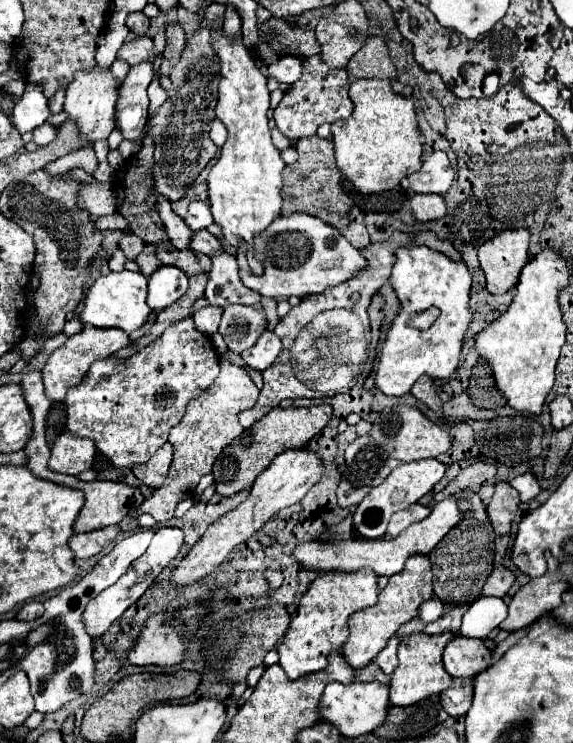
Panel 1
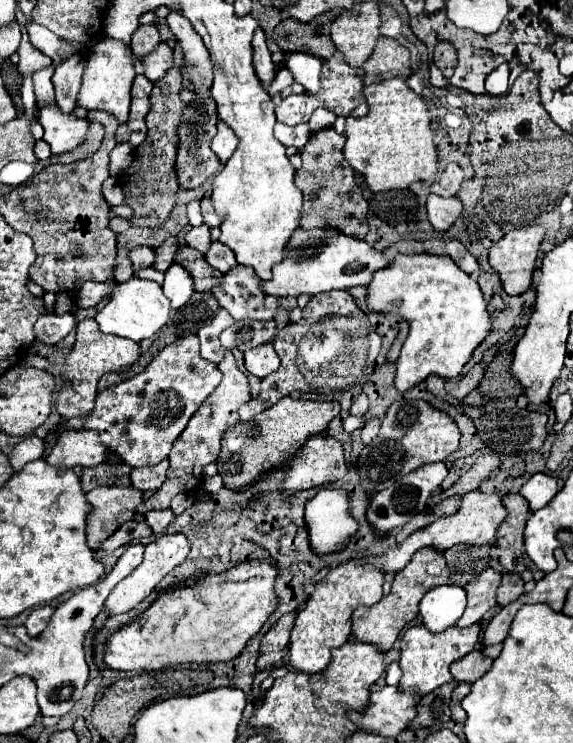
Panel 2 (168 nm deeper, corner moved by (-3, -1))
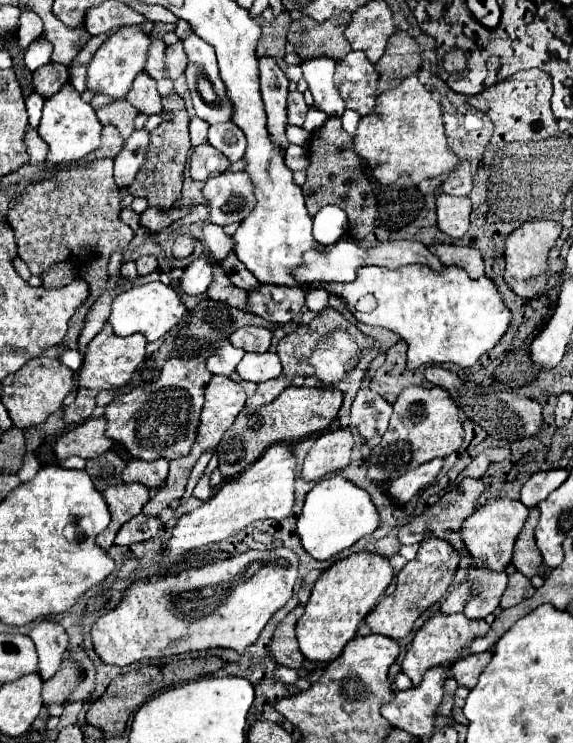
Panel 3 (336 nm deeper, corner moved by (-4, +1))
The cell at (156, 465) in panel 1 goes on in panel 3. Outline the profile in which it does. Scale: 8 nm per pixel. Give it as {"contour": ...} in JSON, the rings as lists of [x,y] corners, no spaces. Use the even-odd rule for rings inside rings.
{"contour":[[[159,458],[155,462],[147,462],[147,460],[131,460],[121,478],[123,482],[131,484],[131,482],[141,482],[141,484],[147,484],[149,488],[159,488],[165,484],[165,478],[167,478],[167,472],[169,472],[169,462]]]}

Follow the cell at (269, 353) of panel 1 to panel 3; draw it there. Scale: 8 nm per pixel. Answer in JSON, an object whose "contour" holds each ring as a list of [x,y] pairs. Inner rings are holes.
{"contour":[[[263,352],[263,354],[245,354],[243,360],[237,366],[237,374],[241,380],[247,382],[267,382],[273,380],[281,374],[281,362],[279,356],[273,352]]]}

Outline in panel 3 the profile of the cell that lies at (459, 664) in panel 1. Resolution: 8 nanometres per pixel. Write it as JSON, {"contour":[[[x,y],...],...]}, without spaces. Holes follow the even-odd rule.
{"contour":[[[481,652],[481,654],[473,654],[473,656],[457,660],[453,664],[453,668],[451,668],[453,678],[459,682],[459,686],[465,686],[469,690],[475,688],[477,678],[481,676],[481,672],[485,670],[485,666],[489,664],[491,656],[493,656],[491,652]]]}

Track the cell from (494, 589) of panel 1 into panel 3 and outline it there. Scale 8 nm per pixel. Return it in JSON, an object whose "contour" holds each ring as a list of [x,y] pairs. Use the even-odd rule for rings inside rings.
{"contour":[[[513,572],[509,574],[509,584],[507,584],[507,590],[503,592],[503,598],[501,598],[501,608],[511,608],[527,598],[531,598],[535,594],[535,588],[531,586],[529,578],[525,578],[523,574],[519,572]]]}

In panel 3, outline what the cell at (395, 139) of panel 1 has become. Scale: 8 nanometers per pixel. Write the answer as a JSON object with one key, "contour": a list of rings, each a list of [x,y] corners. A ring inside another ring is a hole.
{"contour":[[[411,74],[397,88],[377,96],[375,110],[361,118],[353,144],[355,152],[369,162],[373,176],[381,184],[393,184],[401,174],[411,176],[411,180],[419,184],[425,178],[451,172],[459,164],[459,158],[447,146],[441,104],[425,90],[417,74]]]}

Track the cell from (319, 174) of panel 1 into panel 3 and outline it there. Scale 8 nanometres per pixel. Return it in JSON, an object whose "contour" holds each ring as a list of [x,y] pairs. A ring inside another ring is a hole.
{"contour":[[[331,116],[325,126],[313,134],[309,158],[311,166],[307,168],[307,182],[303,184],[303,196],[309,216],[315,216],[327,204],[335,204],[347,214],[349,234],[355,240],[363,240],[373,230],[377,200],[373,196],[371,182],[363,174],[363,162],[353,150],[353,138],[343,130],[339,116]]]}

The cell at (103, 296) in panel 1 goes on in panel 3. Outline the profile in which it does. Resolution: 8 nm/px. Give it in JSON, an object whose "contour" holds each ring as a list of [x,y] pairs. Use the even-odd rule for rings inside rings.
{"contour":[[[155,280],[143,286],[133,286],[131,290],[119,294],[113,300],[109,324],[119,336],[131,336],[135,332],[141,332],[147,338],[147,342],[155,342],[163,334],[167,334],[173,326],[177,326],[185,314],[187,314],[187,308],[181,300],[181,294],[173,286],[167,286],[161,280]]]}

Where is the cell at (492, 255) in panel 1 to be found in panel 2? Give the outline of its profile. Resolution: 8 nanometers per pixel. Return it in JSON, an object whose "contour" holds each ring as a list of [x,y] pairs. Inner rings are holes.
{"contour":[[[542,226],[518,228],[518,234],[512,230],[490,248],[488,262],[498,272],[506,294],[518,296],[530,288],[544,232]]]}

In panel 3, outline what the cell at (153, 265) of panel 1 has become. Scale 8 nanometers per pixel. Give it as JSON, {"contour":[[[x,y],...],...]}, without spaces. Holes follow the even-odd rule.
{"contour":[[[189,234],[177,236],[177,240],[173,244],[173,256],[175,258],[187,258],[189,254],[193,254],[195,244],[197,244],[197,240],[193,236],[189,236]]]}

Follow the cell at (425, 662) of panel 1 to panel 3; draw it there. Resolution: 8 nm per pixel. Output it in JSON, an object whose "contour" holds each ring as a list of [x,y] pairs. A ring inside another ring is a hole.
{"contour":[[[465,614],[433,616],[431,620],[427,620],[423,624],[423,628],[415,634],[413,644],[407,648],[407,654],[405,654],[405,660],[403,660],[403,674],[407,674],[413,680],[413,684],[419,686],[421,680],[423,680],[423,674],[429,668],[457,660],[459,652],[455,652],[455,650],[461,650],[463,644],[467,644],[471,638],[485,636],[487,632],[489,632],[489,624],[485,620],[471,620]]]}

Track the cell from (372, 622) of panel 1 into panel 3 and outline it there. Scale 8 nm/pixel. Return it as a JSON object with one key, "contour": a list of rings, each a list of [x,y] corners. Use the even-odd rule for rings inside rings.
{"contour":[[[427,538],[419,544],[419,552],[415,556],[415,560],[407,562],[405,568],[397,574],[397,588],[391,596],[385,596],[377,608],[365,618],[367,626],[371,628],[371,632],[383,634],[387,638],[393,640],[401,640],[405,638],[411,630],[415,620],[433,604],[437,604],[443,594],[449,590],[453,576],[455,576],[455,568],[459,566],[459,552],[447,544],[445,540],[439,538]]]}

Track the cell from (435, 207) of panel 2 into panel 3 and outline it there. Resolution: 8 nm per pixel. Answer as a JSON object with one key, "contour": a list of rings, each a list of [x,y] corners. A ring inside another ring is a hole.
{"contour":[[[441,194],[437,198],[437,226],[451,238],[463,238],[469,228],[471,200],[467,196]]]}

